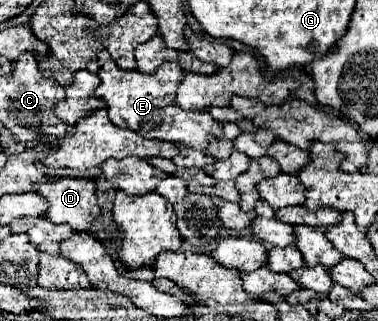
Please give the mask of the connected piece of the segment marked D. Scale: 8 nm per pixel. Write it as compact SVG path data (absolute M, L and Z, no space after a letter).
M50 178L48 182L40 182L34 192L40 192L40 196L50 204L46 218L54 224L70 224L74 230L90 230L90 222L100 214L98 202L96 202L96 186L90 178Z

